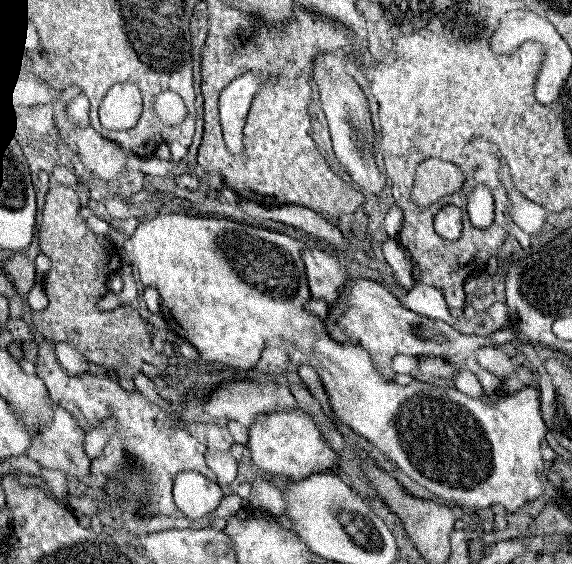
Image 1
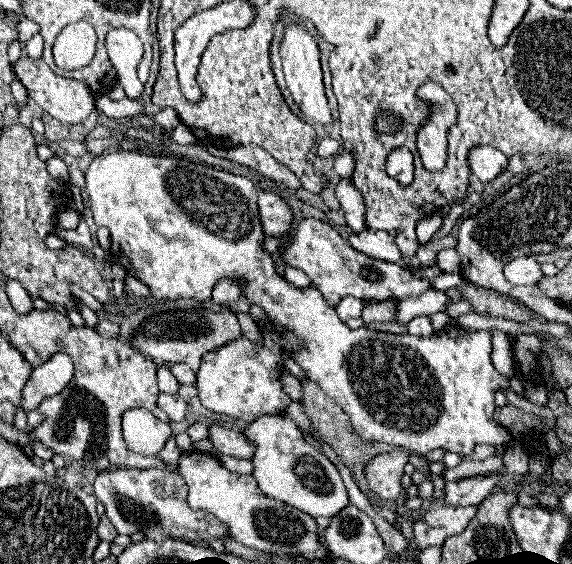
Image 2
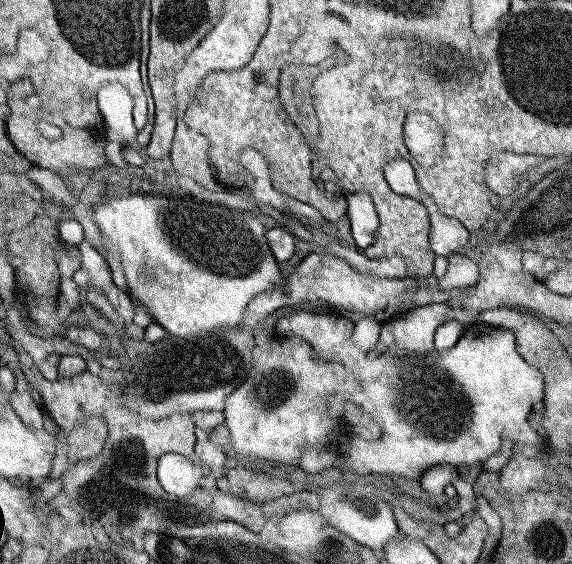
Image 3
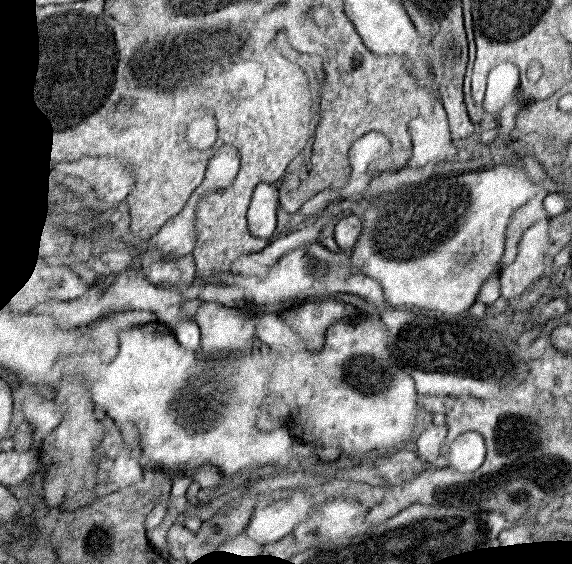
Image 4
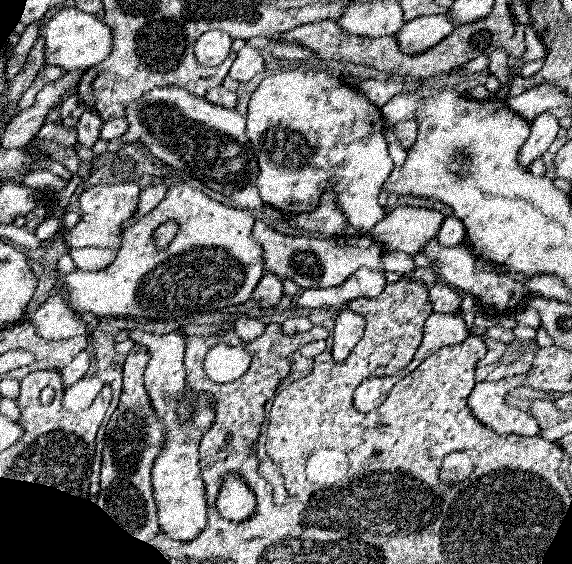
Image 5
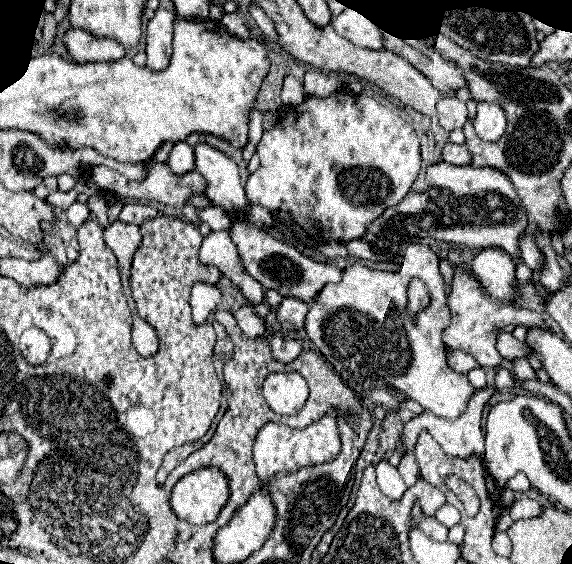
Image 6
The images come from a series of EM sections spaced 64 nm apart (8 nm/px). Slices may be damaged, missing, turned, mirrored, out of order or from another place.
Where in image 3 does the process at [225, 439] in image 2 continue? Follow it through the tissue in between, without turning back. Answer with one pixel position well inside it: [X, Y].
[455, 408]

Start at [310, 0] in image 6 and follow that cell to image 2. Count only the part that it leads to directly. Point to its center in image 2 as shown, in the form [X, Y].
[278, 444]

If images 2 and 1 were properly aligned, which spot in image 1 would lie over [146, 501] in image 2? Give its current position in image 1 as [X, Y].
[197, 562]

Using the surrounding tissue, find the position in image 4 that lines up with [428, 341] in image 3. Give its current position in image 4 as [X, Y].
[206, 337]

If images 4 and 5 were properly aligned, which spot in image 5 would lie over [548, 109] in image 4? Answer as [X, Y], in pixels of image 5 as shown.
[43, 356]

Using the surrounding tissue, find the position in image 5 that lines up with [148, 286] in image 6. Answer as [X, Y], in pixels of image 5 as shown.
[399, 352]

